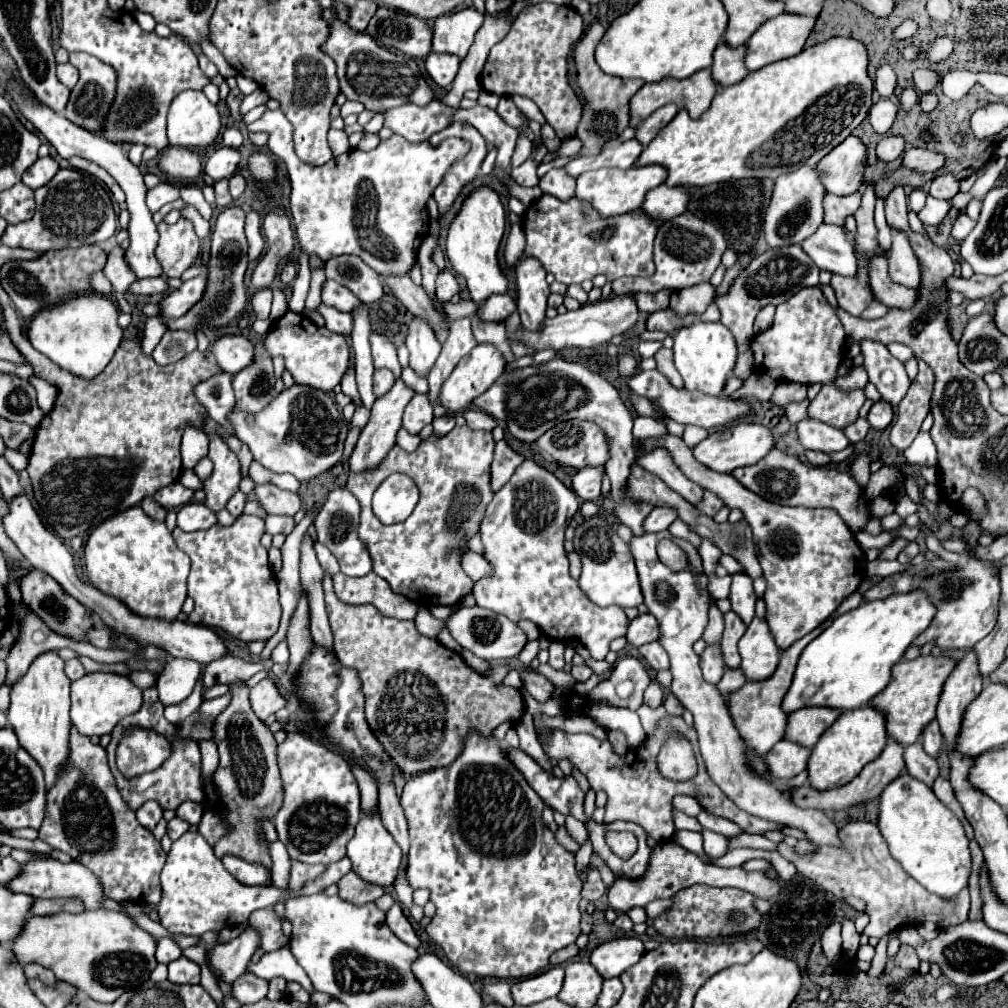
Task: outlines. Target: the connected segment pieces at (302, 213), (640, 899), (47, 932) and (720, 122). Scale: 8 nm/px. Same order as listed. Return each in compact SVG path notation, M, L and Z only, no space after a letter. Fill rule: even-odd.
M281 109L265 111L261 119L249 123L247 129L251 133L265 131L269 135L267 147L287 165L291 179L291 215L301 249L307 255L317 255L323 261L335 255L359 255L381 277L385 277L385 273L393 273L393 277L399 277L401 273L411 273L417 261L417 249L429 233L427 201L433 195L435 187L441 183L447 169L469 151L469 143L463 139L447 139L439 147L431 147L427 141L409 143L401 135L391 135L387 141L381 141L373 151L347 151L339 157L333 157L321 167L313 167L305 165L305 161L295 155L293 127L289 125Z
M667 841L667 843L653 847L649 863L647 863L647 873L643 877L637 877L637 879L617 877L615 883L607 889L607 895L609 895L609 905L615 911L625 913L631 907L645 907L653 899L671 899L677 891L691 887L695 883L705 883L711 887L737 887L737 889L745 889L761 899L769 899L771 895L775 895L779 891L779 883L771 881L763 871L743 871L741 867L723 869L723 867L715 867L715 865L705 865L695 853L683 849L675 841Z
M107 909L83 911L77 915L59 913L59 915L49 915L49 917L29 917L23 933L17 937L17 941L13 945L13 951L15 951L15 957L19 963L37 961L43 967L49 967L57 979L75 985L85 995L89 995L91 999L101 1001L101 1003L113 1003L125 991L137 989L139 985L149 981L151 971L157 967L155 949L157 949L157 939L151 933L143 931L125 913L107 911Z
M831 37L823 43L807 47L795 57L781 59L759 71L749 73L743 81L721 87L711 107L695 121L681 109L675 119L643 149L637 165L663 165L667 169L667 185L703 187L709 183L735 179L777 179L803 165L817 165L837 143L845 141L853 129L867 117L871 109L873 79L869 77L867 47L857 39Z

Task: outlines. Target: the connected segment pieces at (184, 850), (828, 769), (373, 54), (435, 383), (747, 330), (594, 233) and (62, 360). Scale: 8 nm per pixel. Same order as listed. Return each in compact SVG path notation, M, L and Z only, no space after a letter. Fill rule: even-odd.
M187 831L181 839L177 839L167 855L167 863L161 871L161 887L163 897L157 905L159 923L171 933L171 935L193 935L203 937L207 931L219 933L221 929L243 925L247 923L249 915L263 907L273 907L281 901L287 901L291 897L303 897L303 895L315 895L329 885L337 883L345 873L351 871L349 857L343 857L341 861L335 861L333 865L327 865L321 877L317 881L307 881L305 887L293 891L279 889L275 885L269 887L251 887L239 883L233 875L225 871L221 865L221 859L215 857L213 847L195 831Z
M869 705L861 709L853 709L853 713L841 713L841 717L821 735L819 743L813 747L807 765L811 787L823 791L853 781L869 761L875 761L881 755L885 745L887 745L887 737L885 737L885 721L881 721L881 713L875 713L875 709L869 709Z
M323 11L323 17L331 27L331 35L323 49L337 63L337 77L341 83L341 91L347 95L347 99L361 101L365 109L375 113L405 103L429 105L429 101L435 99L435 93L421 75L415 59L379 47L367 33L355 33L349 29L349 25L333 21L329 11Z
M465 317L465 319L457 319L451 325L451 331L449 331L449 337L443 345L443 351L439 355L439 359L435 361L431 373L429 373L429 401L433 405L433 411L435 415L445 415L447 409L443 405L437 405L437 395L441 391L441 383L445 383L445 379L449 377L449 373L455 369L455 365L459 363L461 357L465 357L475 345L475 337L473 337L473 331L471 331L471 319Z
M789 245L783 249L767 249L765 253L757 255L731 283L729 291L725 295L715 295L713 303L721 311L721 323L733 333L735 341L749 343L755 335L753 331L753 319L755 315L769 303L779 305L787 301L793 293L797 293L803 287L819 285L819 269L813 265L813 261L803 253L801 245Z
M541 195L523 215L527 245L521 259L539 259L545 271L553 273L555 279L565 285L583 283L595 275L605 275L611 281L623 275L651 275L655 271L653 239L657 229L659 221L649 217L645 209L635 209L621 217L601 217L597 209L589 209L589 205L577 201L575 195L569 201Z
M85 293L63 301L53 309L37 313L37 317L29 323L27 337L39 353L49 357L61 369L83 379L93 379L109 365L123 339L123 329L117 325L117 315L119 311L109 297Z

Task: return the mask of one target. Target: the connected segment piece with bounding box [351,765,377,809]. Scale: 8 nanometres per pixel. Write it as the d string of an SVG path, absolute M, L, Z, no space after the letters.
M351 765L353 769L353 775L359 783L359 789L361 789L361 807L363 809L375 809L377 807L377 785L375 785L375 779L359 765Z

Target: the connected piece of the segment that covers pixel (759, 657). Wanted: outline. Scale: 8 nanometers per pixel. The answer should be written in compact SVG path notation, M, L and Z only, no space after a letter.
M753 619L747 627L745 635L739 641L741 665L739 669L747 677L747 681L763 681L771 677L777 669L779 647L763 619Z

